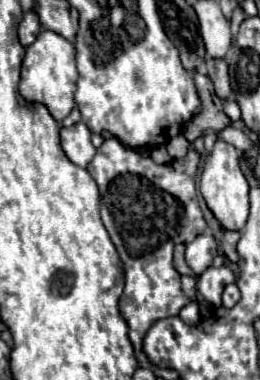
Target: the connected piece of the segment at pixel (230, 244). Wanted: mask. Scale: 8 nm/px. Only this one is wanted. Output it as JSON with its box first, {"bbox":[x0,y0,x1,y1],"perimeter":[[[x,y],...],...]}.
{"bbox":[220,230,240,262],"perimeter":[[[226,230],[220,240],[220,248],[230,262],[238,262],[238,254],[236,254],[238,240],[240,240],[240,232],[234,232],[234,230]]]}

